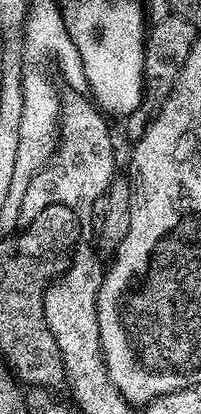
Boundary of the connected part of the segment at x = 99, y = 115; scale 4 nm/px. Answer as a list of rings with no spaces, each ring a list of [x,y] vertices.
[[[70,94],[60,104],[60,139],[52,159],[30,180],[28,190],[21,193],[21,219],[29,222],[53,204],[68,206],[78,215],[79,221],[86,222],[94,203],[106,195],[110,181],[116,175],[114,169],[114,140],[106,126],[103,113],[85,95]]]

